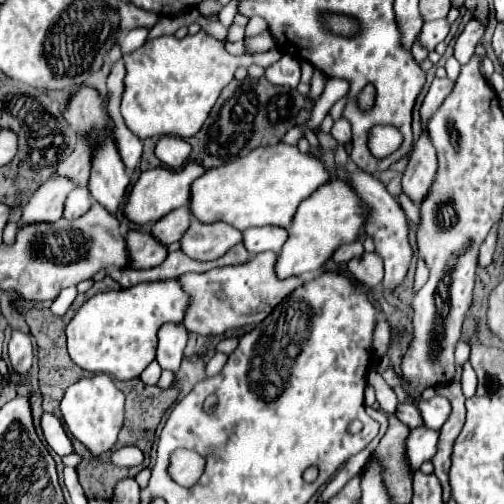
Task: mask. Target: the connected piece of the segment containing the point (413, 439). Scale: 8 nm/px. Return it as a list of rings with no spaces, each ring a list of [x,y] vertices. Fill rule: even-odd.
[[[427,427],[411,429],[407,437],[407,459],[413,471],[417,471],[423,461],[429,461],[433,457],[437,437],[439,437],[439,431],[433,431]]]

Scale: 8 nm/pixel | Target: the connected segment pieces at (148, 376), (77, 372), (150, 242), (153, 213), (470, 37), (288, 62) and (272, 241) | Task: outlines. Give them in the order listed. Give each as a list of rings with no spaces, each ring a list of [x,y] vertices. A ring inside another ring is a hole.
[[[153,361],[153,363],[151,363],[151,365],[141,373],[141,381],[149,383],[149,385],[157,385],[159,375],[161,375],[161,367],[157,365],[157,361]]]
[[[31,309],[25,313],[27,325],[31,329],[31,335],[35,337],[37,349],[39,349],[39,391],[43,395],[43,409],[59,415],[59,403],[65,395],[65,389],[85,377],[85,371],[77,365],[73,365],[67,345],[65,345],[65,325],[73,317],[73,309],[65,317],[55,317],[49,309]]]
[[[129,231],[127,243],[129,243],[129,257],[133,257],[133,265],[129,267],[149,269],[161,265],[167,257],[167,245],[157,241],[151,233]]]
[[[187,163],[181,171],[171,171],[165,167],[155,167],[145,171],[139,181],[135,183],[135,187],[129,193],[127,205],[125,205],[125,215],[139,225],[145,223],[155,223],[161,217],[165,217],[167,213],[171,213],[173,209],[179,209],[183,205],[189,205],[191,201],[191,185],[195,179],[199,179],[207,169],[201,163]]]
[[[471,19],[463,33],[457,37],[457,43],[455,43],[455,59],[465,65],[469,61],[469,57],[473,57],[475,53],[475,47],[479,43],[479,39],[483,37],[485,33],[485,25],[479,21],[479,19]]]
[[[285,53],[277,63],[269,65],[265,69],[265,77],[269,83],[273,85],[281,85],[281,87],[297,87],[299,79],[301,79],[301,67],[299,61]]]
[[[253,227],[253,229],[243,231],[243,243],[251,255],[257,255],[263,251],[279,253],[287,237],[289,233],[283,227]]]

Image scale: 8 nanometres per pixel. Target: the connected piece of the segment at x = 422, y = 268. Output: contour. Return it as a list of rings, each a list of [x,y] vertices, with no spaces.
[[[419,259],[419,263],[417,263],[417,273],[415,273],[415,291],[417,289],[421,289],[423,287],[423,283],[426,283],[429,277],[429,268],[425,264],[423,259]]]

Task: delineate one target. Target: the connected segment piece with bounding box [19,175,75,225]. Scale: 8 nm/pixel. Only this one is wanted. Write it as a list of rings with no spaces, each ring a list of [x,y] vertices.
[[[53,175],[47,179],[29,199],[29,203],[23,207],[23,215],[19,225],[25,223],[55,223],[63,215],[63,205],[67,195],[73,191],[73,181],[69,177]]]

